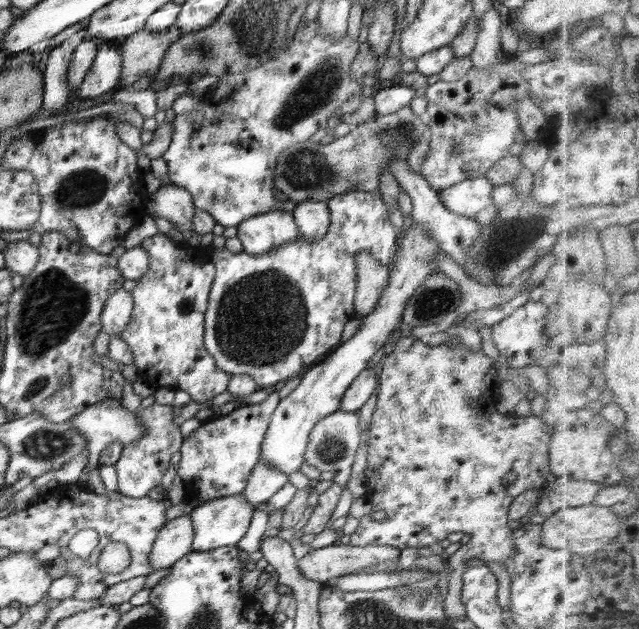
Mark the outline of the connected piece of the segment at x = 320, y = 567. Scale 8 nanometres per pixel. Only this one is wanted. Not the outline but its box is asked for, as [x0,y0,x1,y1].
[296,544,403,584]

